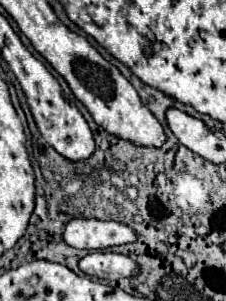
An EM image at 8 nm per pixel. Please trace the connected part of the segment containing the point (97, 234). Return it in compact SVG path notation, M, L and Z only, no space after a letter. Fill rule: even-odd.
M72 218L64 226L62 238L72 248L104 250L110 246L134 242L136 234L132 228L120 222L96 220L96 218Z

